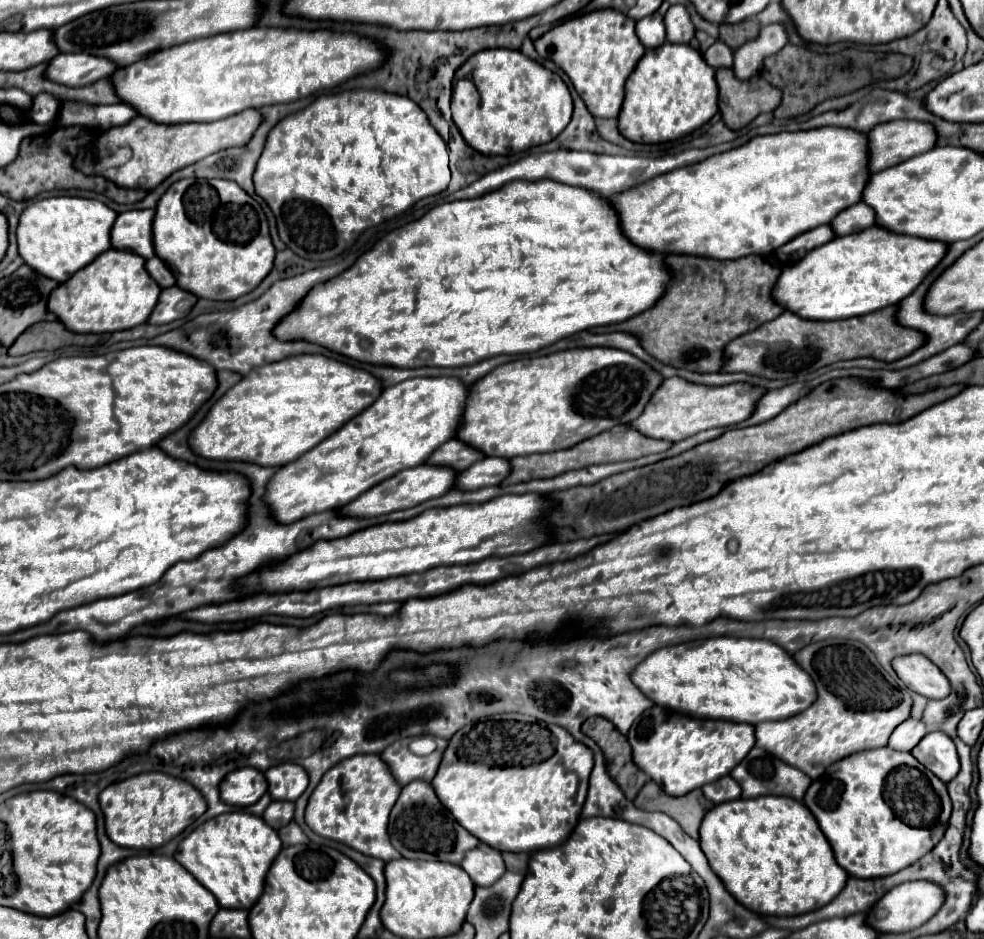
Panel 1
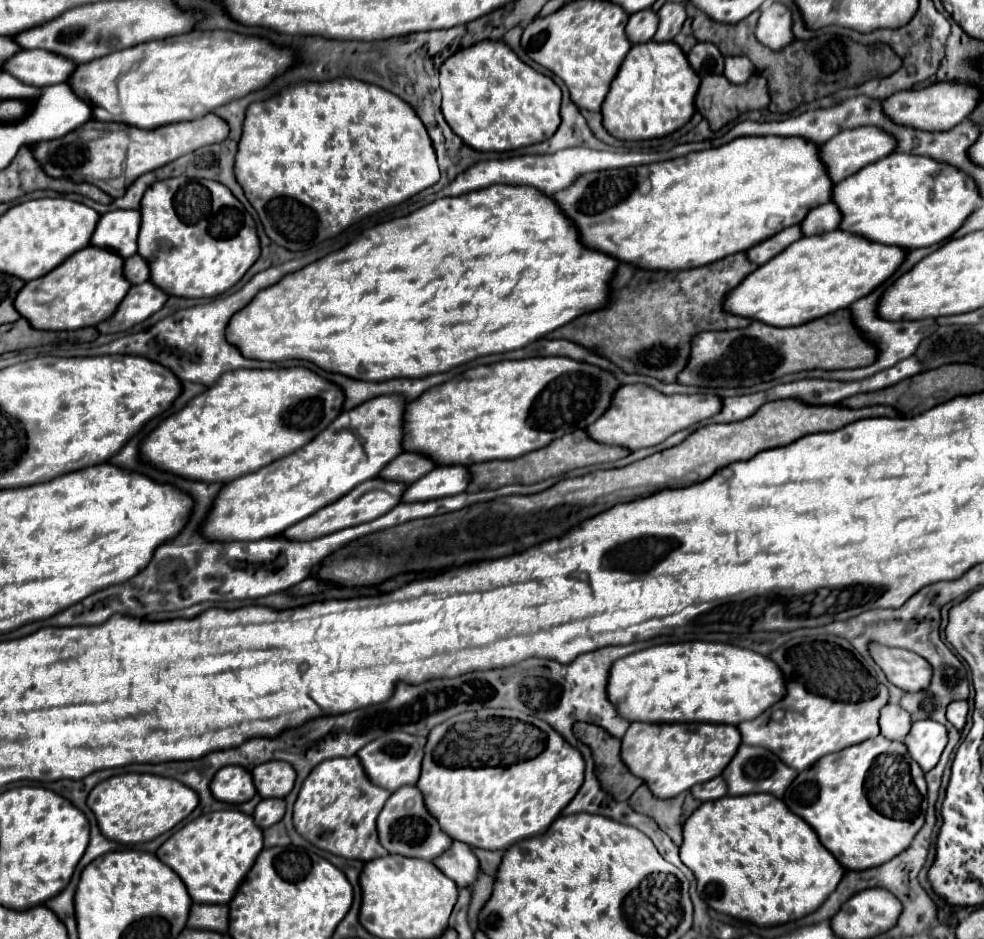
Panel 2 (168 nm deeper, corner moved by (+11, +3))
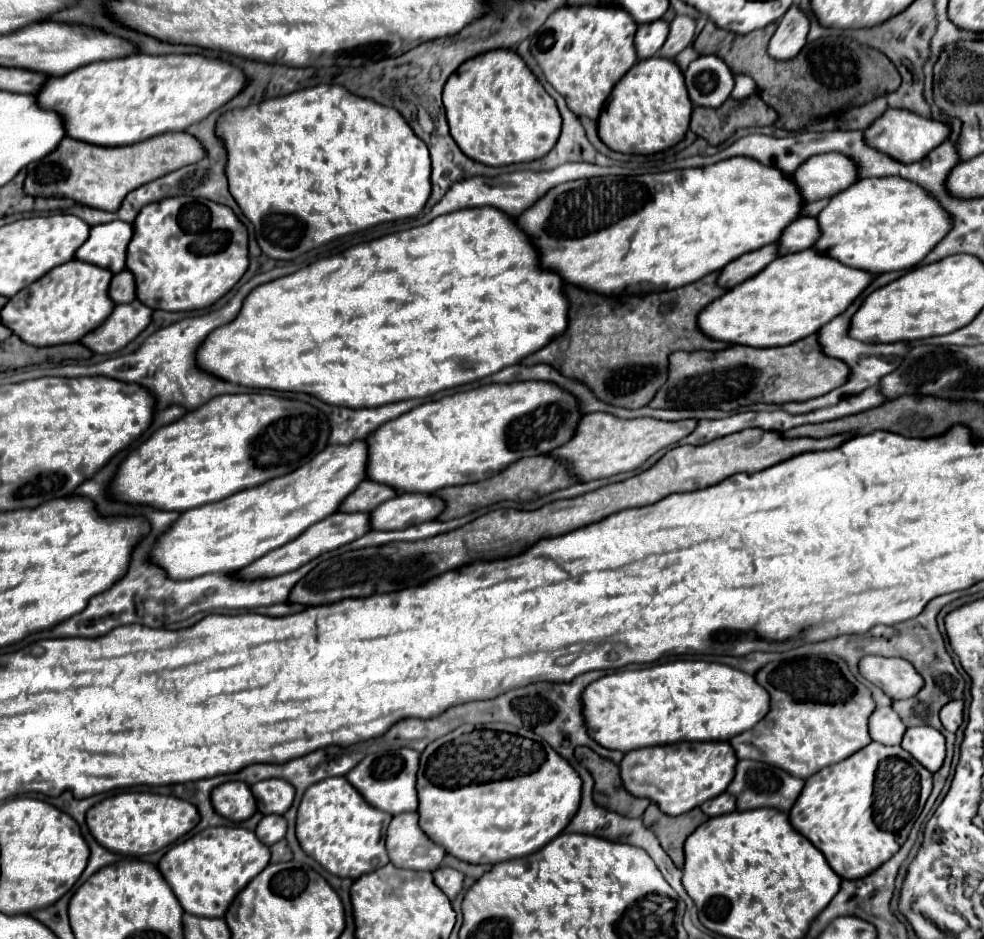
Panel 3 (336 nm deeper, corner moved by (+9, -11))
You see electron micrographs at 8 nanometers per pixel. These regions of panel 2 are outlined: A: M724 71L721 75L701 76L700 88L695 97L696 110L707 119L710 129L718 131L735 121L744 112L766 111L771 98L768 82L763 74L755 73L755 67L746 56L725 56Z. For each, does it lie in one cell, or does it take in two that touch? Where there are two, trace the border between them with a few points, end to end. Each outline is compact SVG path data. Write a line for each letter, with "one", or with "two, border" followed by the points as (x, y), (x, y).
A: two, border (723, 73), (731, 82), (736, 84), (744, 83), (754, 73)

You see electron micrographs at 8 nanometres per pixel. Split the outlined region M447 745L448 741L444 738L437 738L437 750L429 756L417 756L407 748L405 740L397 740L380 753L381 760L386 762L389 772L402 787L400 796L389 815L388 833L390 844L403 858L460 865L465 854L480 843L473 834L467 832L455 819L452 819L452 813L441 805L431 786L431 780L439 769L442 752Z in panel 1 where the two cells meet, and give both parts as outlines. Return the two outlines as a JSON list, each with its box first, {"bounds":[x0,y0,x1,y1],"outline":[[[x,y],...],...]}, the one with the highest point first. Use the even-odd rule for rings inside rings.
[{"bounds":[380,738,448,787],"outline":[[[437,738],[437,750],[429,756],[413,754],[405,740],[397,740],[384,748],[380,753],[381,760],[386,762],[391,775],[395,777],[397,784],[404,787],[414,780],[424,780],[431,783],[442,759],[442,752],[447,748],[448,741]]]},{"bounds":[388,780,480,865],"outline":[[[414,780],[402,787],[389,815],[388,833],[390,844],[403,858],[455,865],[460,865],[465,854],[480,843],[473,834],[452,819],[452,813],[441,805],[431,783],[424,780]]]}]

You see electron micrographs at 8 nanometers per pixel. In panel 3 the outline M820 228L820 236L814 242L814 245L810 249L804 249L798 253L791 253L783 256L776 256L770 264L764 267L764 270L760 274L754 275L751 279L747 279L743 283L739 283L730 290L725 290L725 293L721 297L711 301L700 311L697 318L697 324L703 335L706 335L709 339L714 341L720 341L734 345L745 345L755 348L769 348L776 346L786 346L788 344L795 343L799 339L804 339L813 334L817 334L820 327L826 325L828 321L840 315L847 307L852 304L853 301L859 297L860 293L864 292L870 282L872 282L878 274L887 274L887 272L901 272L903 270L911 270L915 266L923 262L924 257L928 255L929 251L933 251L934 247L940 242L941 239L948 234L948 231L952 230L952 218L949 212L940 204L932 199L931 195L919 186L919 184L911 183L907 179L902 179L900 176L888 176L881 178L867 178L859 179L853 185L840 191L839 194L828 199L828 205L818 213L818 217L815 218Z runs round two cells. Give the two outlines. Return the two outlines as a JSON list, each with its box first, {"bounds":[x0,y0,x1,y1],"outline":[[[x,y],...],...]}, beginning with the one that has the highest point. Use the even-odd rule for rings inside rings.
[{"bounds":[811,176,952,276],"outline":[[[900,176],[859,179],[853,185],[828,199],[828,205],[815,218],[820,228],[820,236],[811,249],[819,255],[829,257],[852,270],[866,271],[877,276],[887,272],[911,270],[923,262],[924,257],[941,239],[952,230],[949,212],[932,199],[931,195],[919,186]]]},{"bounds":[697,248,874,348],"outline":[[[811,248],[798,253],[777,255],[760,274],[730,290],[725,290],[721,297],[708,303],[698,314],[697,324],[703,335],[709,339],[725,342],[731,346],[745,345],[755,348],[786,346],[817,334],[820,327],[844,312],[874,278],[874,275],[866,271],[852,270],[852,267],[846,267],[834,259],[819,255]]]}]

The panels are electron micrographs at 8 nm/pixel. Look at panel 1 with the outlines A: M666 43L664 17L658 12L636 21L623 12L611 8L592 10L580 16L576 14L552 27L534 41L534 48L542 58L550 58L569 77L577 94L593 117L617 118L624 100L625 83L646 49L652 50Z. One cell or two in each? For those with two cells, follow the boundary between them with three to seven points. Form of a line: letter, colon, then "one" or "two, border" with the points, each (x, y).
A: two, border (636, 21), (636, 36), (645, 49)

